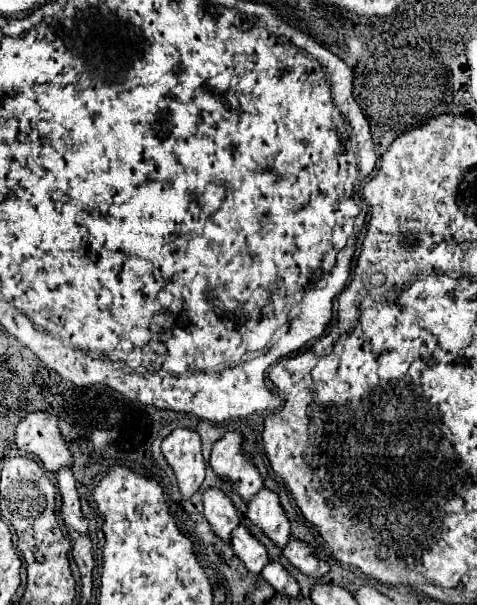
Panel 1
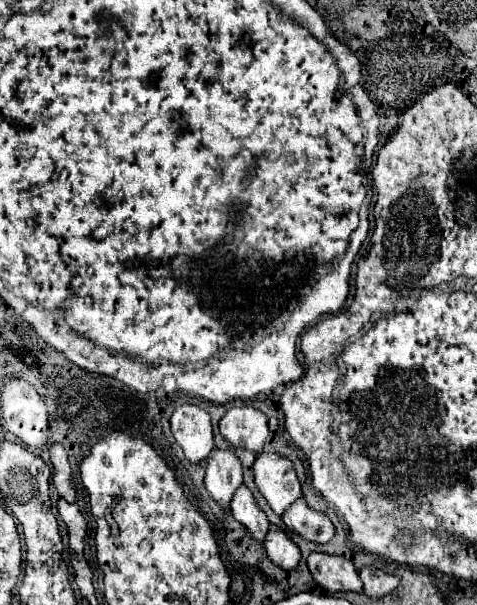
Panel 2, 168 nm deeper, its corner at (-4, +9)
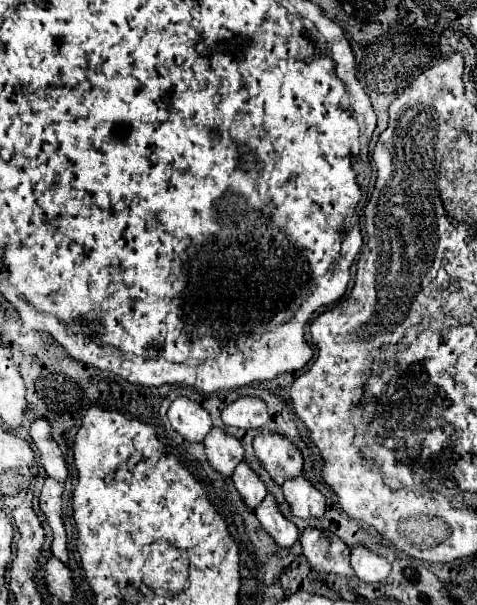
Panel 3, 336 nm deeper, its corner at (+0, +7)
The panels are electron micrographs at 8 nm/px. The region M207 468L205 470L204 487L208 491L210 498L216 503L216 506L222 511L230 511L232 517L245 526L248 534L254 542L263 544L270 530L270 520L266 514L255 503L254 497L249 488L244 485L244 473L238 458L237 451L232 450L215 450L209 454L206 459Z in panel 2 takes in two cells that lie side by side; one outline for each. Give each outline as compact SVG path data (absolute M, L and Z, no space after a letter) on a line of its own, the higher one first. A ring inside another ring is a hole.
M215 450L206 459L204 487L222 511L231 510L235 492L244 484L244 473L237 451Z
M242 485L235 492L234 499L231 501L232 517L245 526L248 534L254 542L263 544L270 530L270 520L266 514L255 503L254 497L246 485Z

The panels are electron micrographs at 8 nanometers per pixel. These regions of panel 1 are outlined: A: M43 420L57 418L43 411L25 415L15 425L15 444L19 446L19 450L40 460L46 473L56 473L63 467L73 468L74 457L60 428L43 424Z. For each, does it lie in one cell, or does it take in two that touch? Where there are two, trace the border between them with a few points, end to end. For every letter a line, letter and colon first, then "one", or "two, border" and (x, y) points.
A: one

